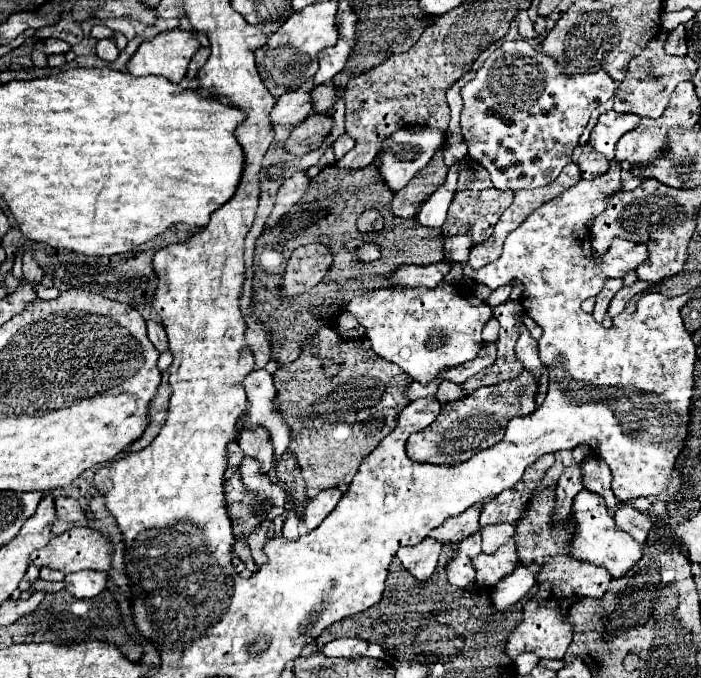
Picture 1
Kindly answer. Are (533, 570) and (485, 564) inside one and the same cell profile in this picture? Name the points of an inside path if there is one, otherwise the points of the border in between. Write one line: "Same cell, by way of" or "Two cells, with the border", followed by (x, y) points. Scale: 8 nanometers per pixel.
Two cells, with the border (489, 590), (492, 589), (503, 577), (510, 575), (516, 569), (516, 566), (518, 566), (518, 564)

